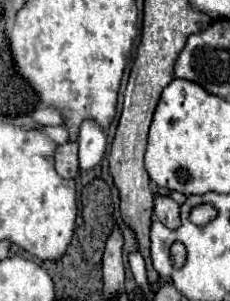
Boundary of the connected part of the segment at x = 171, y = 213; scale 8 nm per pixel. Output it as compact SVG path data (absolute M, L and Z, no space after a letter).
M156 196L156 202L154 202L154 214L156 218L170 230L178 228L180 224L180 216L178 216L178 204L168 198L168 196Z

